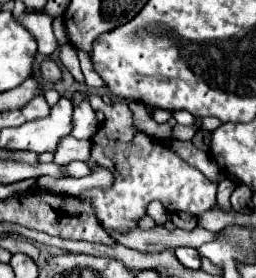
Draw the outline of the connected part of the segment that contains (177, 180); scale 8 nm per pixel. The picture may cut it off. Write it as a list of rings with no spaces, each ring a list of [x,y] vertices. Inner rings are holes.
[[[93,99],[93,107],[105,113],[105,121],[91,137],[91,157],[87,165],[89,169],[103,167],[111,171],[113,183],[107,189],[87,189],[77,199],[93,205],[93,213],[101,225],[115,231],[133,229],[137,225],[135,219],[145,215],[151,201],[161,201],[167,213],[191,213],[195,217],[215,205],[217,183],[209,181],[199,169],[183,161],[165,143],[159,143],[137,129],[127,101],[105,105],[101,99]]]

